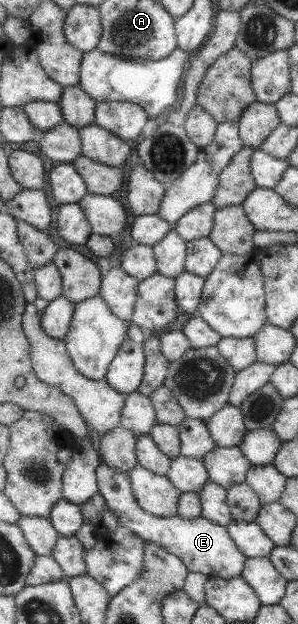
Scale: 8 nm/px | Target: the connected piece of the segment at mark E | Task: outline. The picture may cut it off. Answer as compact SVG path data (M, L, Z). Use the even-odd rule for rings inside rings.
M101 460L101 466L97 468L97 479L99 492L105 496L109 507L113 509L118 517L120 526L132 529L138 533L146 542L158 544L168 552L181 558L188 566L189 572L200 572L213 578L237 578L242 577L246 569L246 556L234 544L230 537L229 529L221 524L204 517L188 519L179 514L170 518L150 514L143 509L134 496L133 485L129 473L119 471L111 467L107 462Z

